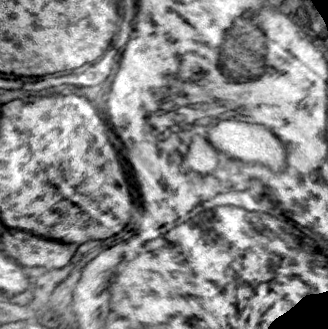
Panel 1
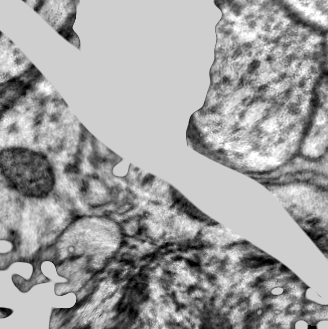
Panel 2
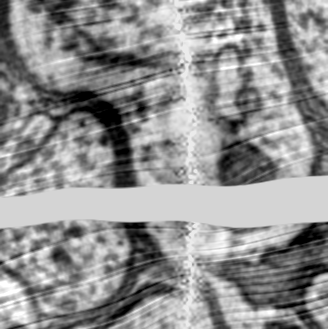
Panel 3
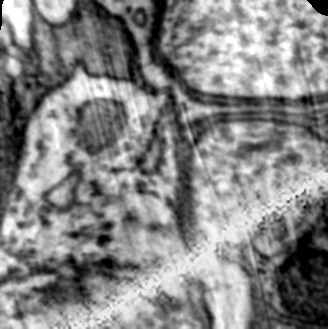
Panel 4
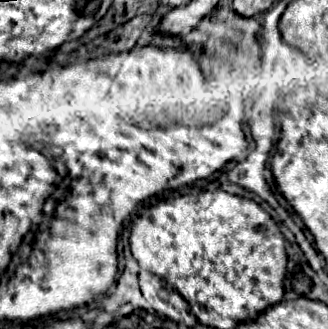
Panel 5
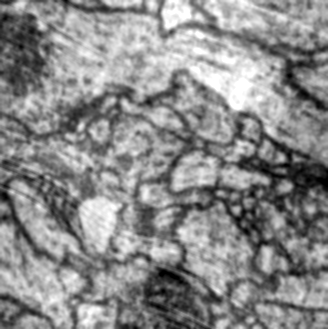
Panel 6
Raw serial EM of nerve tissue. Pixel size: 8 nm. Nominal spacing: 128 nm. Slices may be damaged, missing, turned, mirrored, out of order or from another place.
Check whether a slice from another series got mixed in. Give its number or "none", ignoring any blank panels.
6

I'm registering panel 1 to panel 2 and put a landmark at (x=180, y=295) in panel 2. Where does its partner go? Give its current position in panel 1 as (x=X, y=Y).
(x=239, y=269)

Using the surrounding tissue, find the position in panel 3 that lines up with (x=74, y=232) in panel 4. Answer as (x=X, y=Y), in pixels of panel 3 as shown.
(x=206, y=37)

